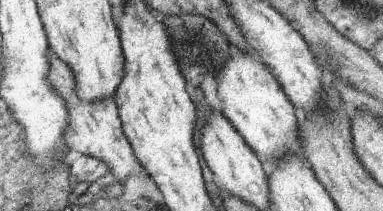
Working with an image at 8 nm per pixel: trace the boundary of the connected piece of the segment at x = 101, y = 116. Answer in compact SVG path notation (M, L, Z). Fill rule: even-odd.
M51 52L51 70L49 71L49 80L53 84L55 90L65 99L69 111L70 125L65 131L65 142L72 152L76 155L85 155L101 162L114 172L114 176L118 180L126 180L136 174L142 172L142 166L138 158L136 158L134 150L130 148L130 142L124 135L122 122L117 112L117 105L113 99L99 101L96 103L84 103L77 98L75 92L75 76L69 70L69 67L61 62Z

